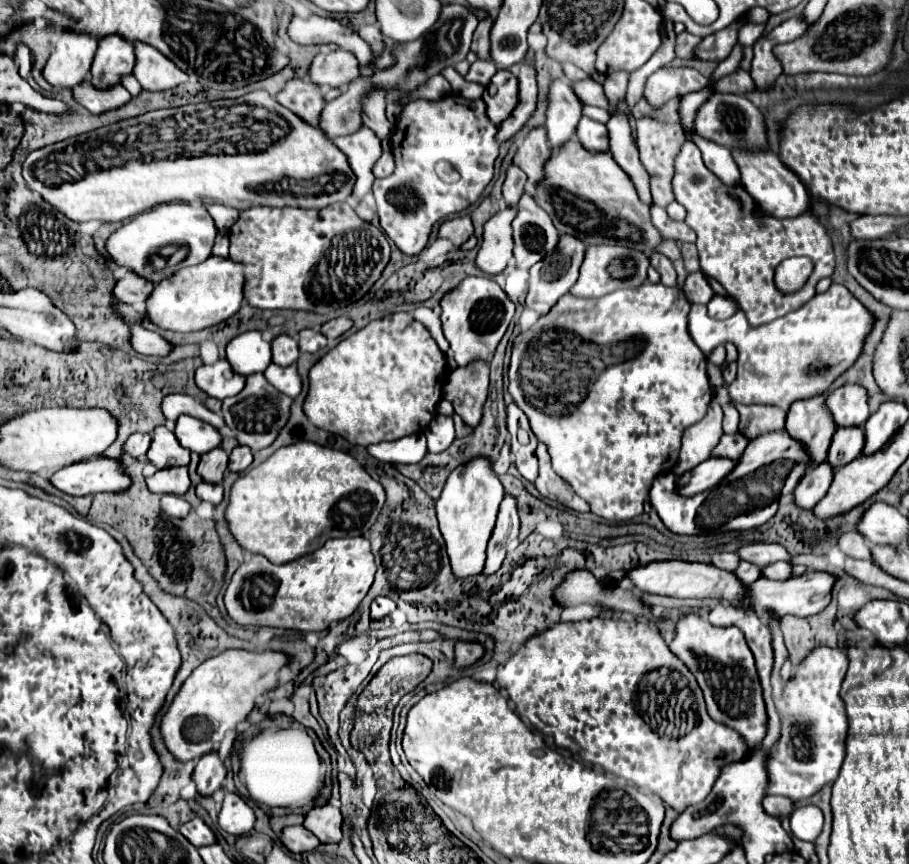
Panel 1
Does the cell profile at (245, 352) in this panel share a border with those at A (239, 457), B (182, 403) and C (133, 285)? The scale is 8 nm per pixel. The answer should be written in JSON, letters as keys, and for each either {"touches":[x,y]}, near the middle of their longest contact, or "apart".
{"A":"apart","B":"apart","C":"apart"}

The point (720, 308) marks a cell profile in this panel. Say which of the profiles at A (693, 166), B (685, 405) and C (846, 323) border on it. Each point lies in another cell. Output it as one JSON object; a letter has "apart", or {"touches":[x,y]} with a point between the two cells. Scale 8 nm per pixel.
{"A":{"touches":[735,300]},"B":"apart","C":{"touches":[715,317]}}

